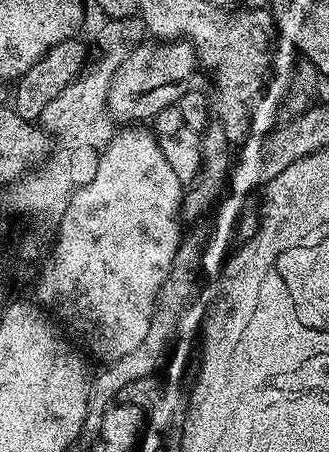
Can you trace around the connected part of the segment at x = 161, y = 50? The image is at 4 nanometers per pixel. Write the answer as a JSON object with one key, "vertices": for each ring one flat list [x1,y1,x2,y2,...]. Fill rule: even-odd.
{"vertices":[[166,40,163,42,141,42,130,54,126,54,124,61,114,70,114,78,110,78,110,92,108,94,108,113,113,121,120,126,132,126,137,122,150,122,162,110,179,105,182,94,193,87,192,80,198,73,196,51,187,40]]}

